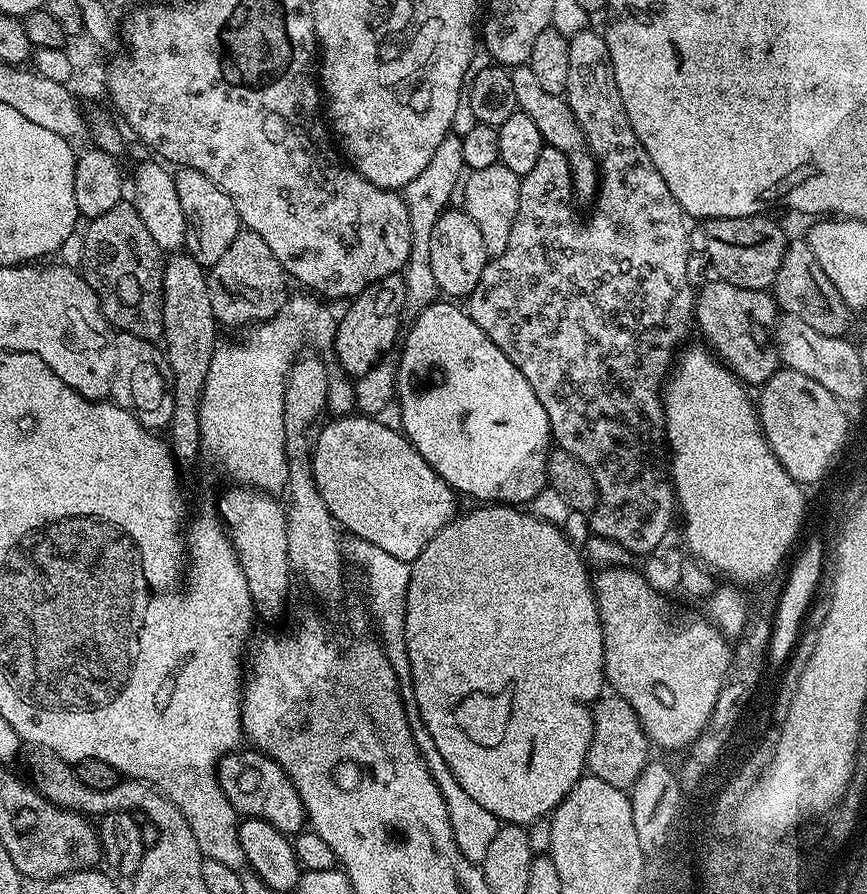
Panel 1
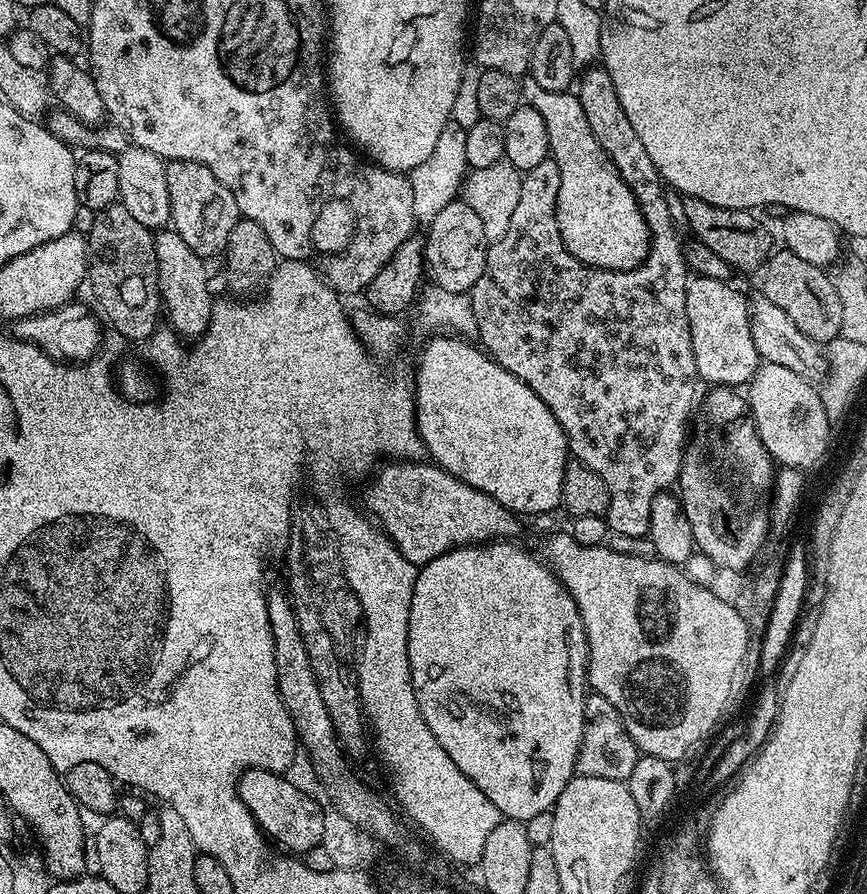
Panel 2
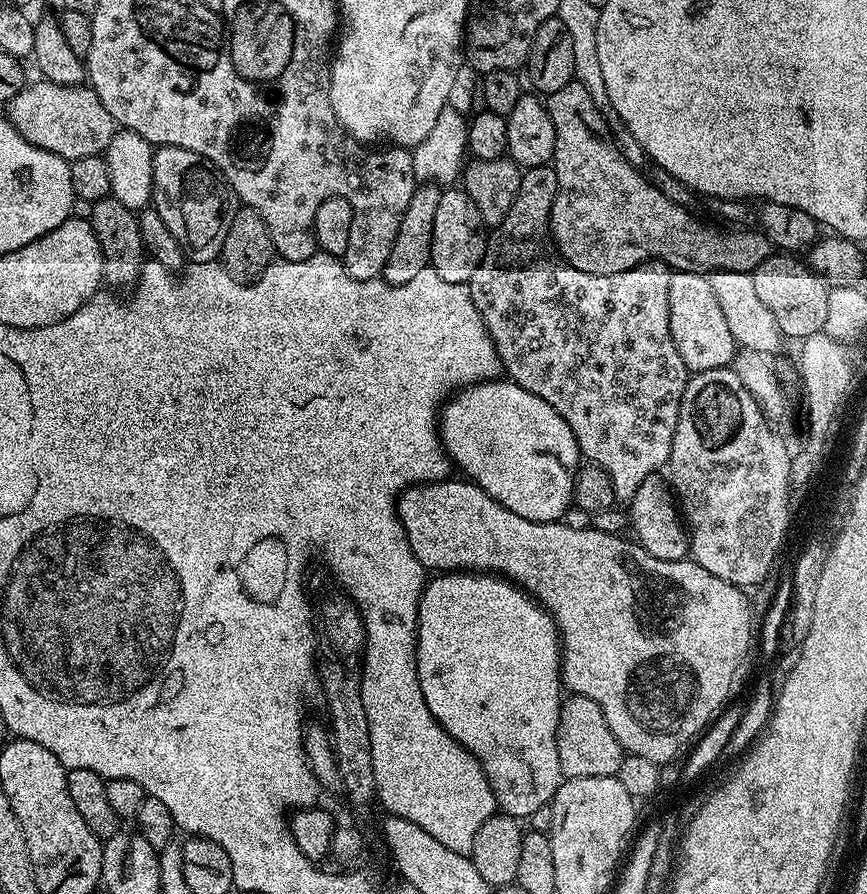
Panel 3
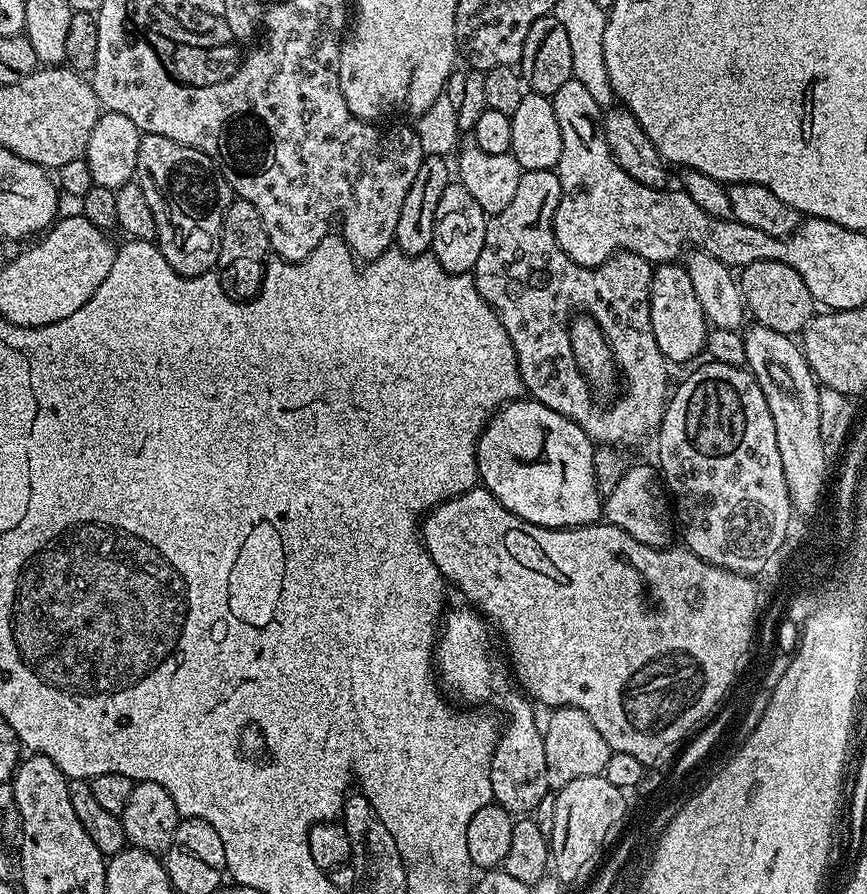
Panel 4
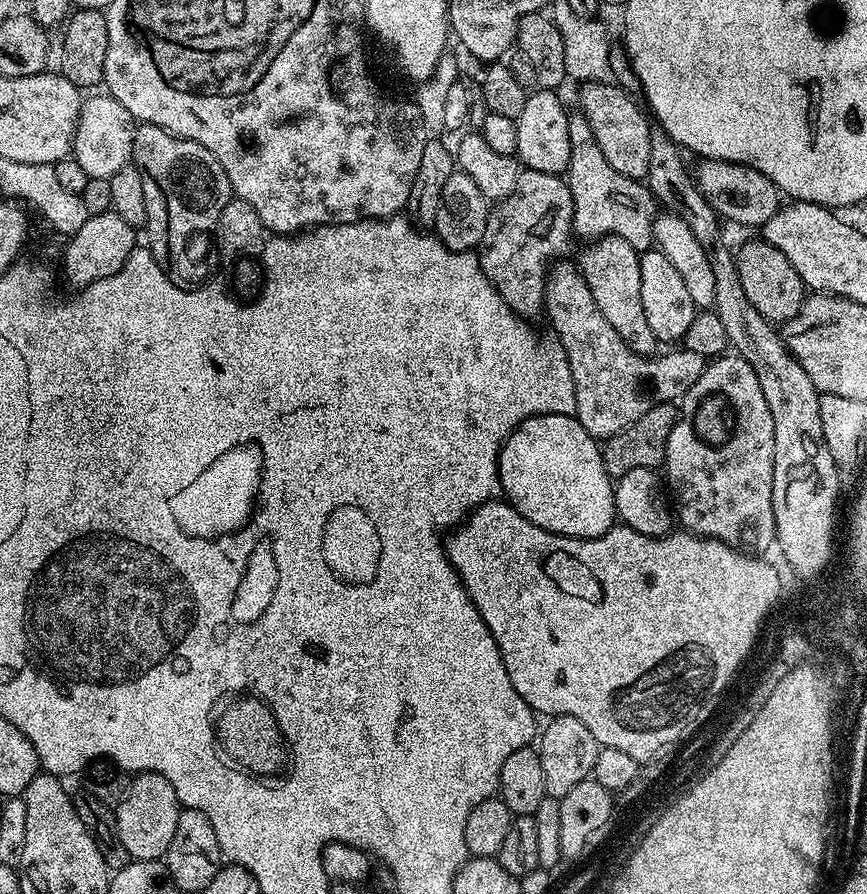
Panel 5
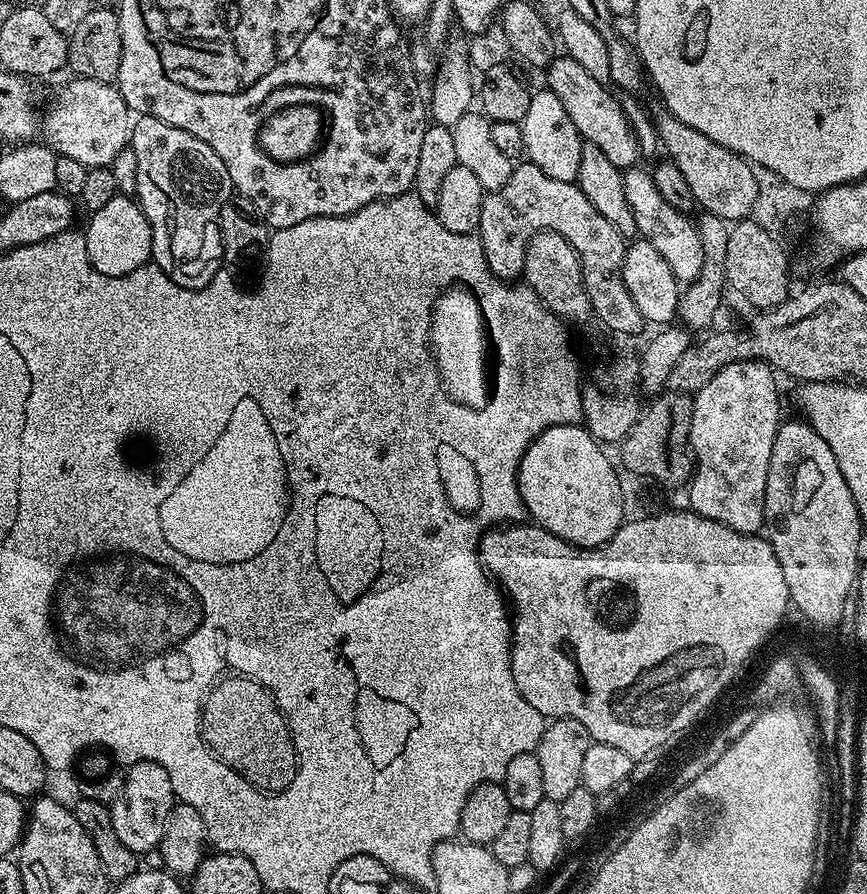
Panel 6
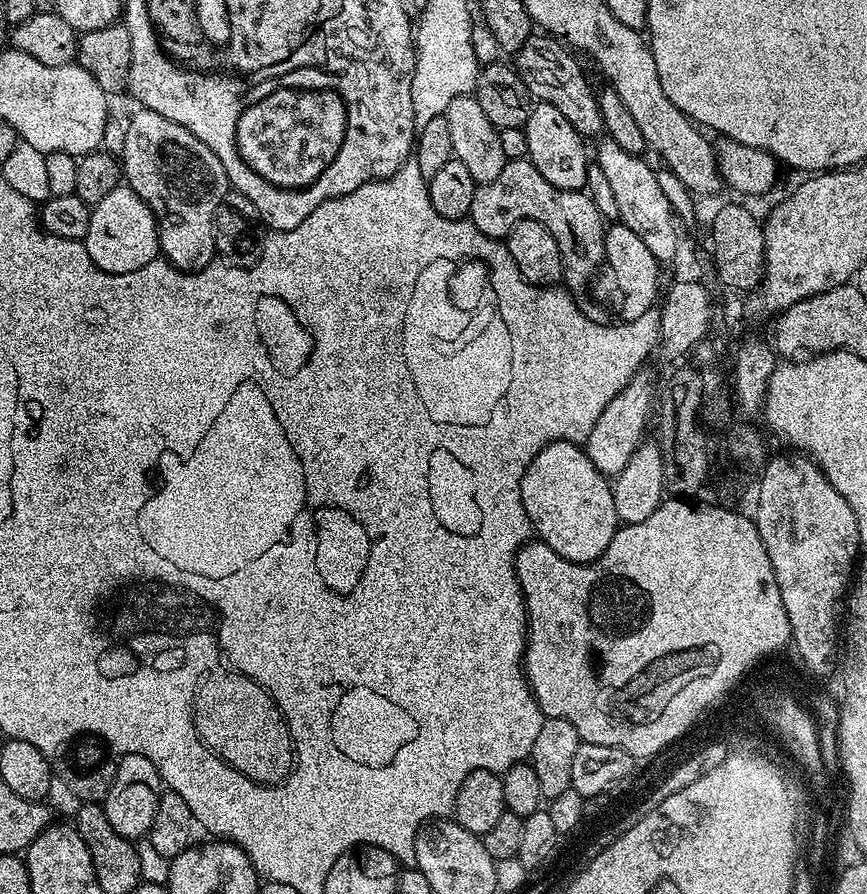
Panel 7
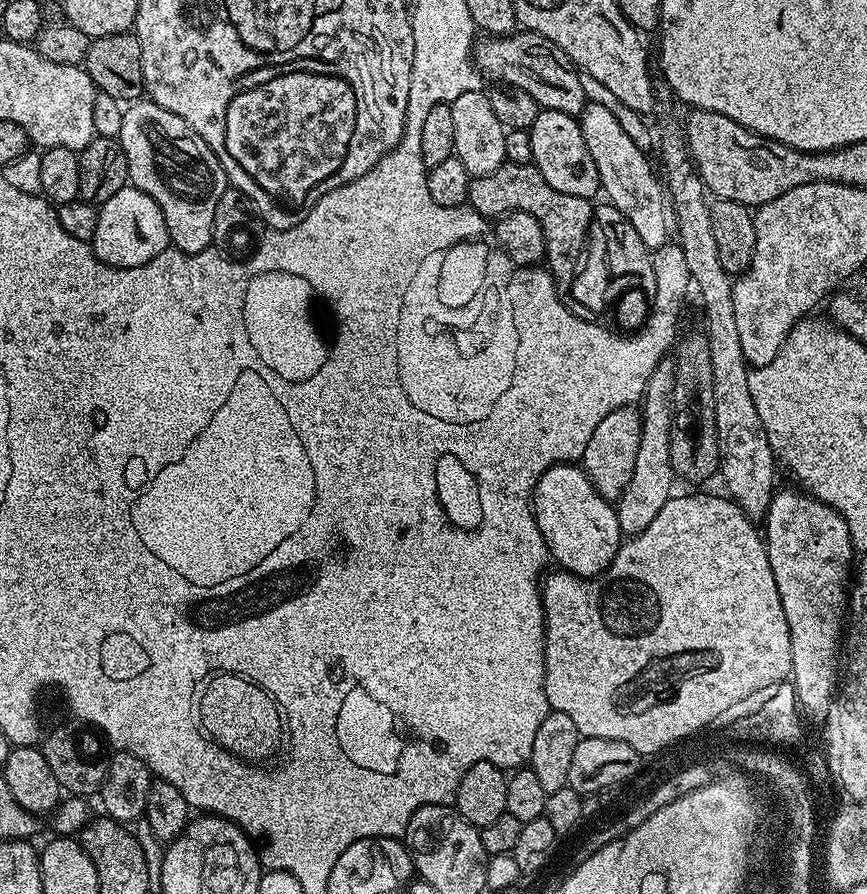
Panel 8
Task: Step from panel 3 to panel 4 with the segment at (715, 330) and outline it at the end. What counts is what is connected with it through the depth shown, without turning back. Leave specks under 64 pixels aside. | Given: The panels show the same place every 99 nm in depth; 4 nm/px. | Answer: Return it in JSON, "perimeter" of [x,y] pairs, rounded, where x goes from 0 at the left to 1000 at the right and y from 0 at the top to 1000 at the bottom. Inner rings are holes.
{"perimeter":[[[772,293],[755,296],[750,320],[750,365],[754,365],[759,391],[764,391],[764,396],[776,408],[789,407],[792,403],[800,402],[806,394],[813,393],[819,364],[817,357],[812,355],[810,338],[805,338],[805,329],[800,329],[800,319],[797,318],[796,306],[788,294]]]}

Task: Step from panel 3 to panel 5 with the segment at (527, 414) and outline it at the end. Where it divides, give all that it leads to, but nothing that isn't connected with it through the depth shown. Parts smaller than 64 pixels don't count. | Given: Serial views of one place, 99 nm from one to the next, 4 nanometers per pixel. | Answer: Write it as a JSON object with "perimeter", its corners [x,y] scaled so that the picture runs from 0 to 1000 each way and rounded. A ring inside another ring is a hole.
{"perimeter":[[[663,464],[607,466],[577,498],[577,544],[585,563],[616,584],[616,588],[625,588],[645,600],[661,600],[664,604],[690,602],[704,594],[713,582],[708,537],[697,520],[693,498],[664,471]]]}

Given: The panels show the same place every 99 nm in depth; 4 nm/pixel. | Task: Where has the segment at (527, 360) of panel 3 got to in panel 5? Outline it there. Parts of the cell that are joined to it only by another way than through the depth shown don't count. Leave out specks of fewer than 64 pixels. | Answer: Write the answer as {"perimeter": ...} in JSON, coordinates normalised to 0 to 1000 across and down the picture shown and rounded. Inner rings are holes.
{"perimeter":[[[601,191],[587,219],[566,229],[551,285],[561,311],[591,349],[606,356],[624,352],[632,301],[660,263],[660,223],[651,197]],[[693,264],[691,268],[679,272],[678,277],[667,290],[667,299],[681,320],[681,329],[685,329],[685,338],[690,347],[708,369],[737,398],[755,395],[759,381],[754,369],[745,360],[745,347],[740,347],[740,318],[738,306],[738,283],[722,266],[712,264]]]}

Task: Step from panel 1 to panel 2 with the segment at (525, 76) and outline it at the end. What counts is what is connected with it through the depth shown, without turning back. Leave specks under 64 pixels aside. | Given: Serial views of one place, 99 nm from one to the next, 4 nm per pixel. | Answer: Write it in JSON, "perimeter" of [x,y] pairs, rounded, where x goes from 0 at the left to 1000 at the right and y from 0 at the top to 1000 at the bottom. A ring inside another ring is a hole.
{"perimeter":[[[612,87],[602,94],[602,112],[630,136],[630,154],[634,178],[644,186],[644,262],[662,289],[682,300],[721,304],[735,300],[747,287],[750,256],[744,234],[720,201],[720,192],[710,189],[699,167],[692,162],[685,144],[678,140],[681,128],[671,123],[663,102],[629,101]]]}

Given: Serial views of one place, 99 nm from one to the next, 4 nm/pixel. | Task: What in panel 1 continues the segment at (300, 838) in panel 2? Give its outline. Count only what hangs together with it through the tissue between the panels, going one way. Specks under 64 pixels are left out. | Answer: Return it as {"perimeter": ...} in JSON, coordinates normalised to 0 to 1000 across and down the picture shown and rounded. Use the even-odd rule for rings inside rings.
{"perimeter":[[[273,839],[263,841],[250,855],[249,874],[254,876],[256,888],[261,888],[268,907],[278,914],[311,919],[311,924],[316,924],[329,935],[333,937],[340,936],[343,932],[352,930],[353,914],[351,911],[351,898],[339,879],[339,875],[328,865],[325,857],[321,852],[316,852],[310,846],[306,846],[299,839],[290,840],[280,841],[280,839]]]}

